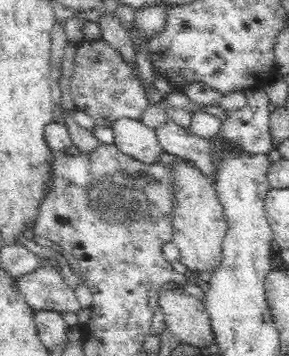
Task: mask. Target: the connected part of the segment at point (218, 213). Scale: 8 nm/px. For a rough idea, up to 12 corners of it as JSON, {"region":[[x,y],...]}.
{"region":[[170,158],[172,242],[187,269],[222,258],[226,219],[212,179]]}

